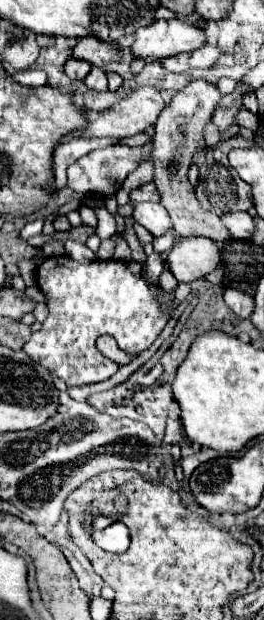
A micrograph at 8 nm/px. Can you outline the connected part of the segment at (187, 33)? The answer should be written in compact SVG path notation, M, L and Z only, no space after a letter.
M159 19L149 27L139 27L135 31L131 55L143 61L161 61L183 51L193 51L205 41L205 33L195 25L187 25L181 19Z

